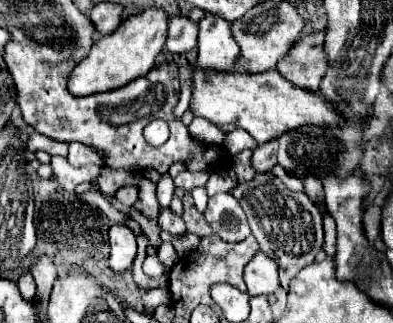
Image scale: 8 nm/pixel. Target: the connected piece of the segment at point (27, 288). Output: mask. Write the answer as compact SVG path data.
M24 270L24 272L20 272L18 274L18 288L20 288L20 294L26 298L26 300L32 300L34 296L36 296L36 284L34 284L34 280L32 280L32 274L28 272L28 270Z

